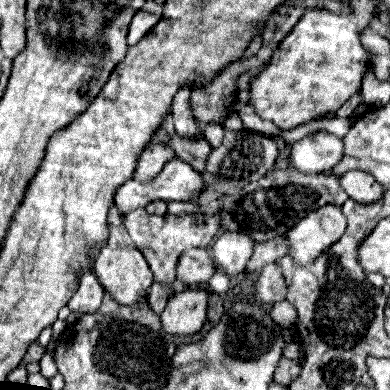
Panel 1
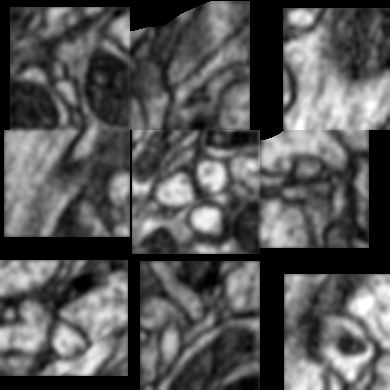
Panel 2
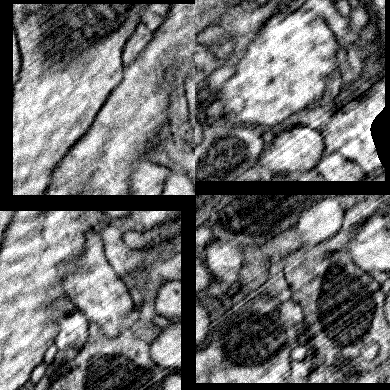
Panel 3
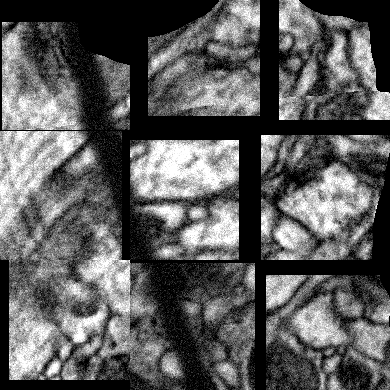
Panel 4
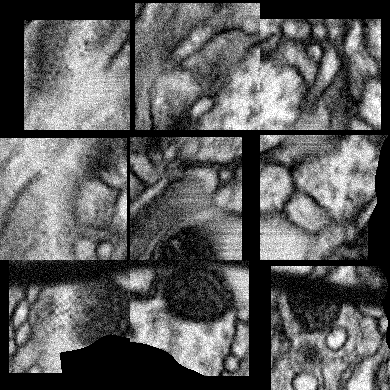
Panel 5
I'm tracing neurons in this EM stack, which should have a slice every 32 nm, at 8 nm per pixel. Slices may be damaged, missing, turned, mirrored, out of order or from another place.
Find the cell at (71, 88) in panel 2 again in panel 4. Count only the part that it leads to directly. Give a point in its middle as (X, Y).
(226, 370)

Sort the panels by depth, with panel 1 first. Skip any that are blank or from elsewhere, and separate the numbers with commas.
1, 3, 5, 4, 2

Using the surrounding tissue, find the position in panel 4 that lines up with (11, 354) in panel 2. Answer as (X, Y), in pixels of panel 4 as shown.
(202, 252)

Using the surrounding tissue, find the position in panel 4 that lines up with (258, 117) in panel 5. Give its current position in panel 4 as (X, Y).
(202, 161)

